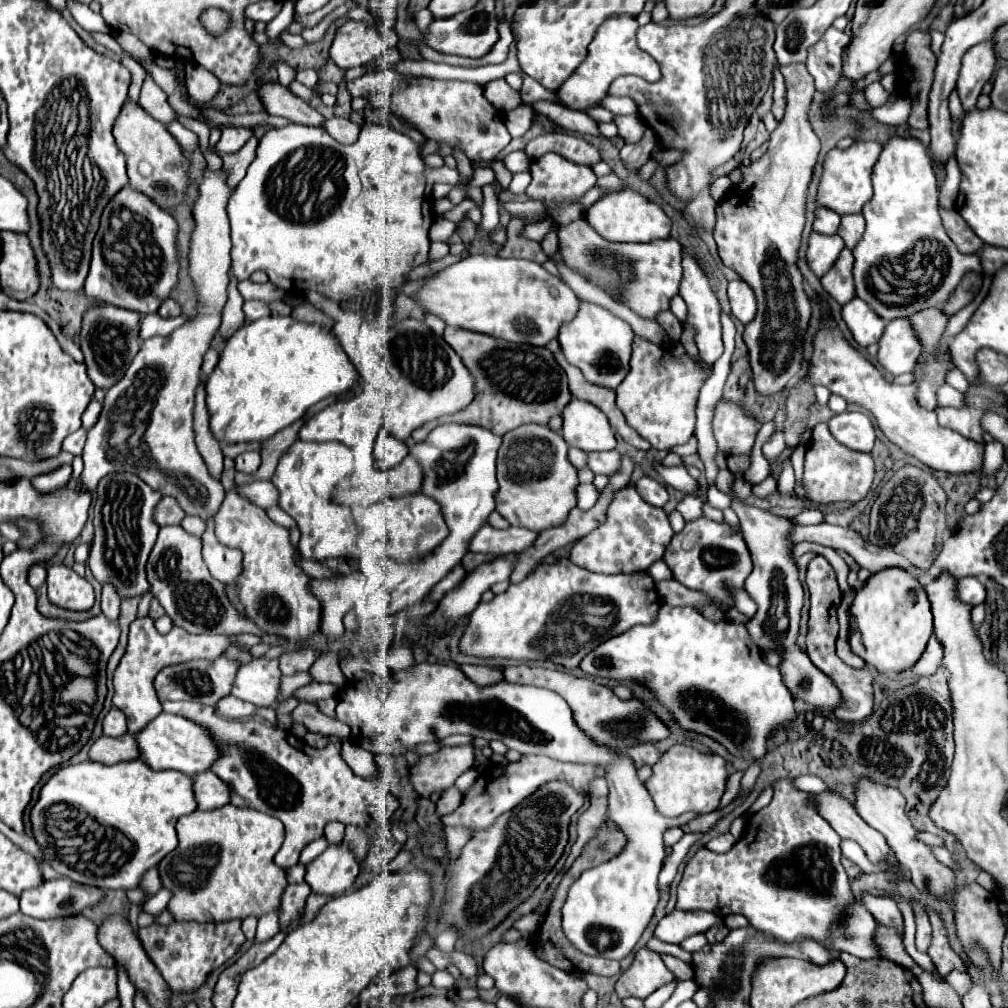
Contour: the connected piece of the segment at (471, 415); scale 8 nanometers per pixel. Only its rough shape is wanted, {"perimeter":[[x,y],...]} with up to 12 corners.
{"perimeter":[[446,327],[476,395],[440,423],[496,435],[572,399],[546,347]]}

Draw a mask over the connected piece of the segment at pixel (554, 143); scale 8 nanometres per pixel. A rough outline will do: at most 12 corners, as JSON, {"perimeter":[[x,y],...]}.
{"perimeter":[[545,133],[525,147],[529,159],[560,153],[596,165],[600,153],[576,134]]}

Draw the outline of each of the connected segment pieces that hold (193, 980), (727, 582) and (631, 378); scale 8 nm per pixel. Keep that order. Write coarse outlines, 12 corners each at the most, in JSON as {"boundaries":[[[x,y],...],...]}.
{"boundaries":[[[242,921],[138,931],[174,991],[194,991],[246,941]],[[706,517],[666,547],[676,581],[732,607],[752,571],[742,533]],[[636,337],[616,389],[652,449],[688,443],[710,365]]]}

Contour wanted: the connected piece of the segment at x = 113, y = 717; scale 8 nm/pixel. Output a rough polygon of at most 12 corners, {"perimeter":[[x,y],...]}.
{"perimeter":[[112,707],[104,717],[102,731],[108,737],[126,733],[126,717]]}

